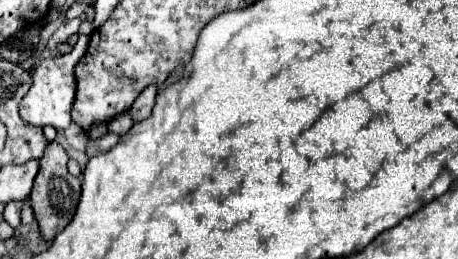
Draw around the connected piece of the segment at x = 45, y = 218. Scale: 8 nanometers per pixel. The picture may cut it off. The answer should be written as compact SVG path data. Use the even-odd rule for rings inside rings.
M49 144L49 150L45 150L45 154L41 158L41 168L39 168L39 174L35 178L35 184L33 184L33 190L29 196L29 202L35 212L35 220L39 224L41 238L45 242L53 242L53 238L61 230L65 230L65 226L73 220L73 214L75 214L79 198L81 198L81 180L73 178L67 172L67 160L69 158L59 144Z

